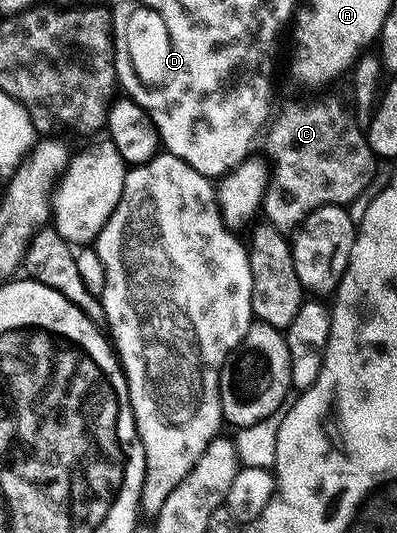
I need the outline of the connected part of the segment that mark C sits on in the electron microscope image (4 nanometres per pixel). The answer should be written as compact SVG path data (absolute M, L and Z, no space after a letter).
M317 100L314 104L297 104L294 108L287 108L276 116L277 113L272 117L264 133L271 171L269 185L265 187L263 216L268 224L289 234L312 212L319 210L319 206L332 204L348 206L371 182L379 160L371 150L368 135L357 125L350 109L345 109L337 100Z

